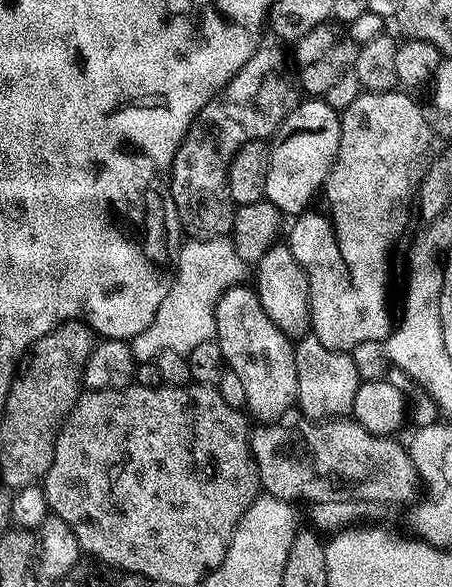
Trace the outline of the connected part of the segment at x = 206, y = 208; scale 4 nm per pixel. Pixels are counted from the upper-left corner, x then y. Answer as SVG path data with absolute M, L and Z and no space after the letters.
M261 46L256 49L250 62L242 64L239 70L232 74L230 82L221 90L220 95L210 98L210 102L206 102L206 106L198 110L198 114L192 119L192 125L185 131L182 146L178 146L170 177L172 201L185 237L193 240L213 240L219 236L227 237L231 233L234 205L228 189L228 171L234 154L238 154L238 150L246 142L267 141L275 136L282 122L301 100L294 72L288 69L287 58L276 48Z

